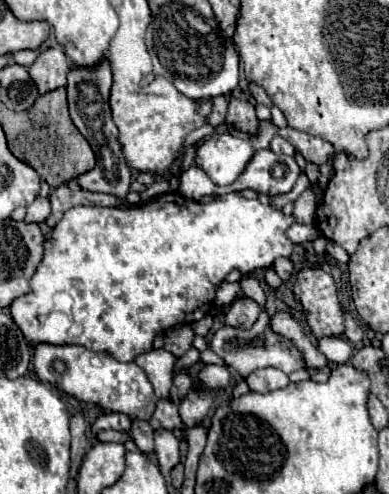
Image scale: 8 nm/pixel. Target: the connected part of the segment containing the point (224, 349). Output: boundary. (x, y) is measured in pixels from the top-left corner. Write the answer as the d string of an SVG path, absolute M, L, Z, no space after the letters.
M261 311L263 319L257 319L255 325L251 329L239 329L239 327L221 327L215 331L215 335L212 336L211 349L231 367L235 369L237 373L241 373L243 377L247 377L251 371L259 369L259 367L277 367L281 371L285 371L287 375L293 373L295 369L305 369L305 359L303 359L303 353L297 349L297 367L295 367L295 345L293 341L289 343L289 339L281 337L279 333L275 333L271 327L269 327L269 317L265 311Z

